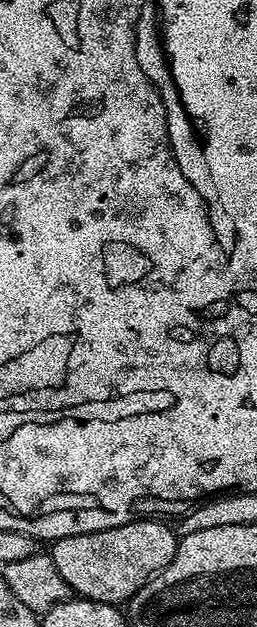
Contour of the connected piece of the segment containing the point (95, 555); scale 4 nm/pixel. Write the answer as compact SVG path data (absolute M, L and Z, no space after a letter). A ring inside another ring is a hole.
M155 517L137 518L118 528L57 538L50 547L54 568L58 568L58 576L66 580L73 595L119 607L174 560L178 535L162 521Z

